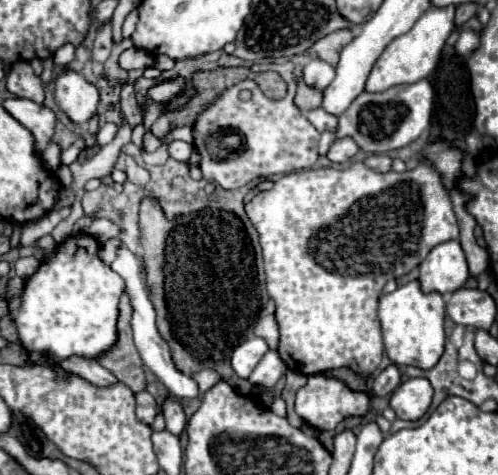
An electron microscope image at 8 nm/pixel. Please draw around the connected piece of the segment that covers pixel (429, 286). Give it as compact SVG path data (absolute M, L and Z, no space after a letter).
M449 240L435 246L419 266L419 284L423 292L455 292L469 278L467 260L459 240Z

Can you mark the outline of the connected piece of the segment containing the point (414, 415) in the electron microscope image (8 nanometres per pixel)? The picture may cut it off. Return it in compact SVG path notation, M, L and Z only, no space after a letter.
M411 378L391 394L391 408L401 420L419 420L431 406L433 388L425 378Z

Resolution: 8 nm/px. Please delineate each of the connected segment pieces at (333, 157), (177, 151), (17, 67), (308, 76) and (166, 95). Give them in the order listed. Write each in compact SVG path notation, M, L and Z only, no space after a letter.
M341 138L339 142L335 142L331 146L331 150L327 152L327 158L335 164L343 164L343 162L351 160L357 154L357 150L359 148L355 146L355 142L351 142L351 138Z
M174 140L169 144L169 153L174 159L187 162L190 158L193 146L180 140Z
M15 62L7 74L7 90L17 98L27 98L37 104L43 104L43 84L35 76L29 62Z
M313 58L313 60L309 60L309 62L305 64L305 68L303 68L303 78L305 78L305 84L307 84L307 86L317 88L317 90L323 90L323 88L327 88L327 86L331 84L331 80L335 78L335 70L333 70L327 62L323 62L323 60L319 60L319 58Z
M173 76L173 78L167 78L155 86L149 88L147 96L155 102L171 102L175 100L177 96L181 96L185 90L185 78L181 76Z

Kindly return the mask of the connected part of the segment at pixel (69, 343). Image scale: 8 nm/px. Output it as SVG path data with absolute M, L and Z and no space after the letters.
M79 234L67 238L53 260L43 262L25 282L23 306L17 310L17 330L23 346L31 350L31 360L43 364L43 350L65 358L71 354L97 358L115 344L117 304L123 294L123 280L99 256L99 242Z

